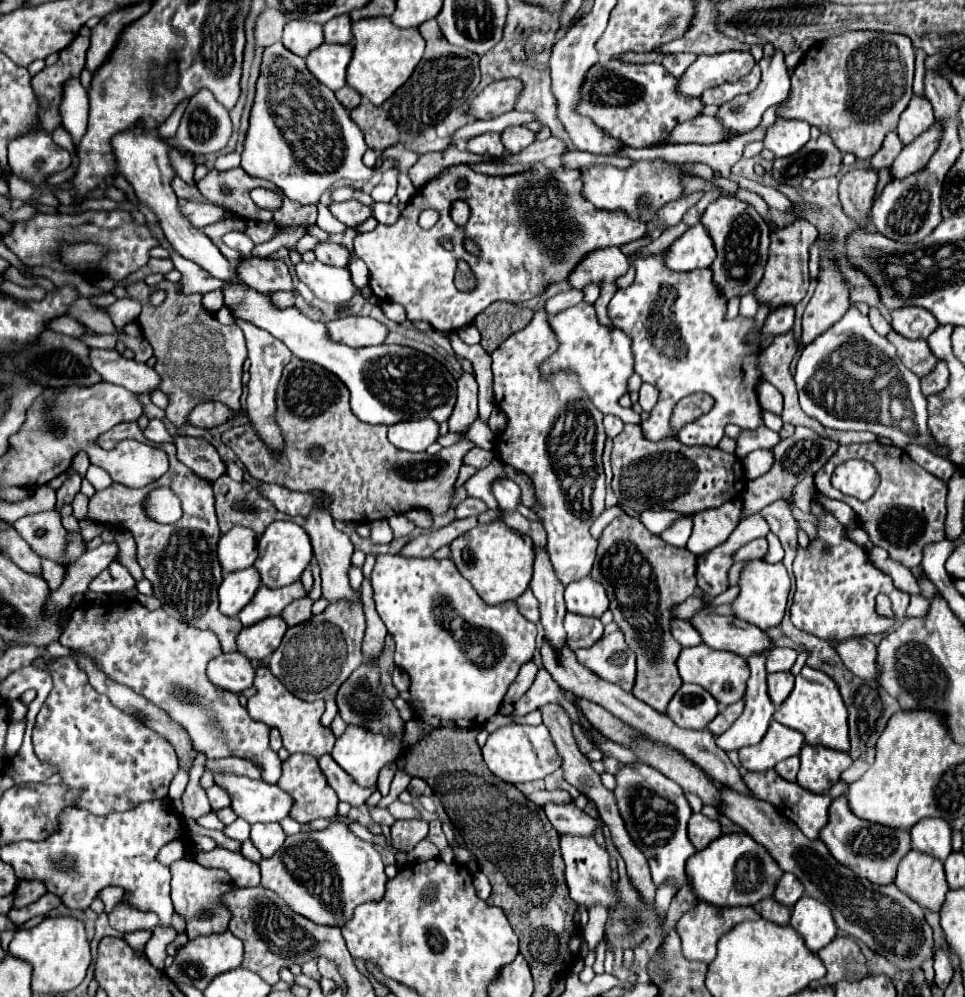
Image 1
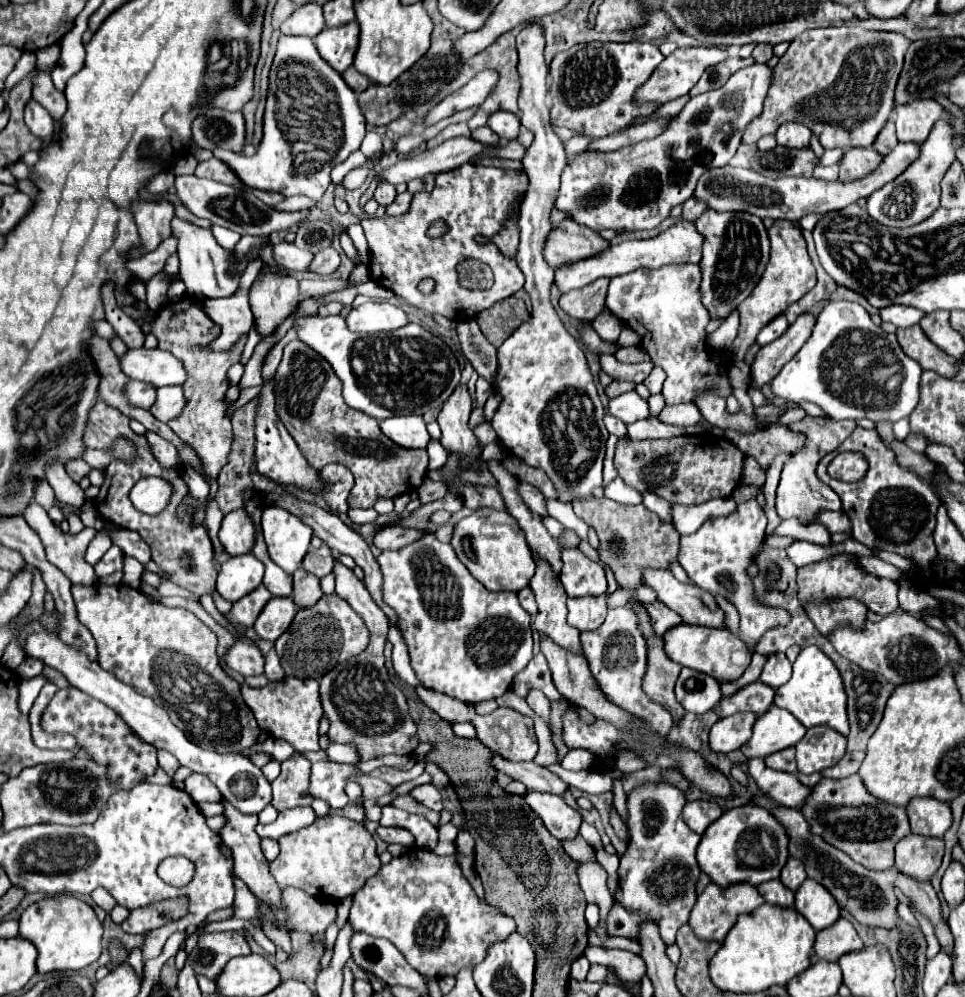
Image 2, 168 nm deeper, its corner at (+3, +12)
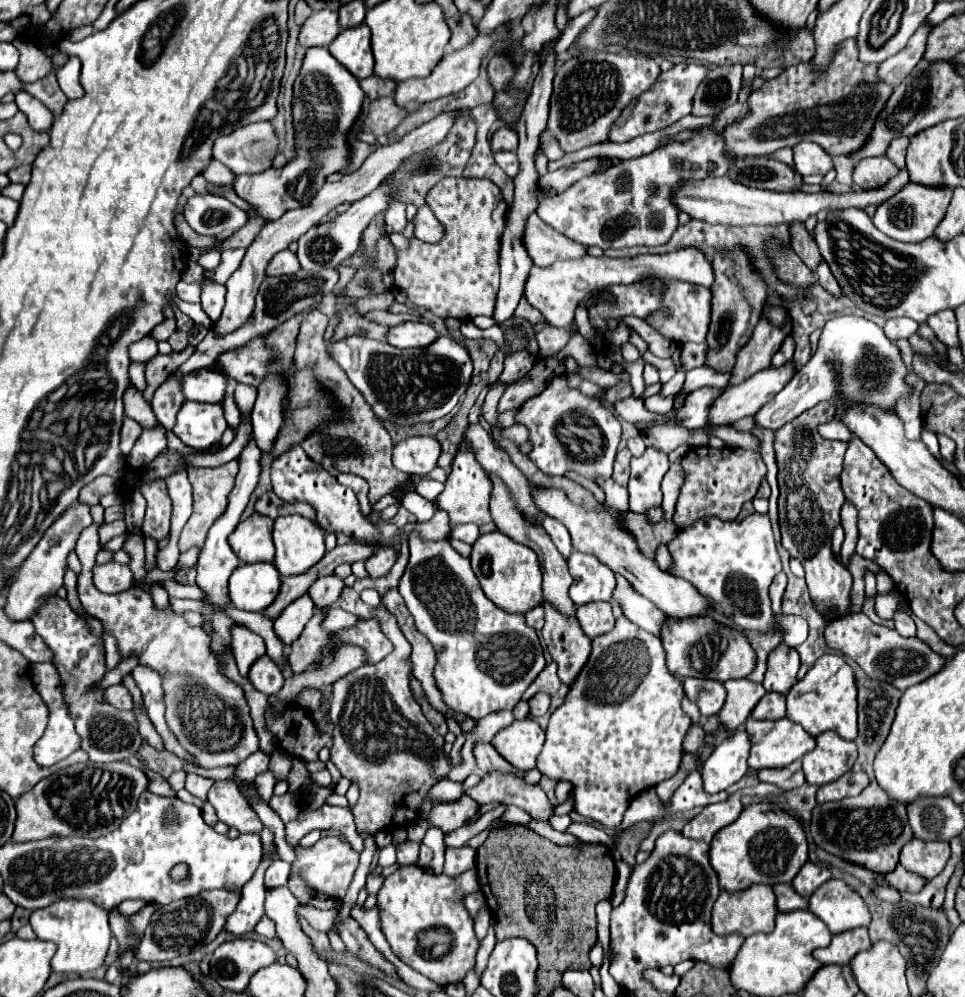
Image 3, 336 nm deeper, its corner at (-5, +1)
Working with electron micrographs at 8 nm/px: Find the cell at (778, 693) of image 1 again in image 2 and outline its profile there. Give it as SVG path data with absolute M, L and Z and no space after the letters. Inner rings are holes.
M772 653L766 659L766 665L762 669L760 681L778 689L780 685L784 685L792 675L792 663L786 659L784 653Z

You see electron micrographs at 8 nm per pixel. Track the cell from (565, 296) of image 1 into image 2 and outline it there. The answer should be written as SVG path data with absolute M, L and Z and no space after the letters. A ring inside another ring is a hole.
M600 278L590 283L584 289L570 291L568 295L560 297L560 309L568 313L572 319L580 321L594 321L598 315L602 315L606 307L606 289L610 283L610 278Z

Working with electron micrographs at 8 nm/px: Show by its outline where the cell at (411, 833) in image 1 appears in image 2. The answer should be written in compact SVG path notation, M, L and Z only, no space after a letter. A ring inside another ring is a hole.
M378 827L376 833L378 833L378 837L384 843L398 843L398 845L404 845L404 847L412 847L414 845L412 833L400 829L400 827Z

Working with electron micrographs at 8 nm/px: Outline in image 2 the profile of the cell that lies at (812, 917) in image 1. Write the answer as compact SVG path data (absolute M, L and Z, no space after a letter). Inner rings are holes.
M806 879L796 891L796 905L794 905L808 923L820 931L830 927L840 917L840 905L830 895L830 891L814 879Z

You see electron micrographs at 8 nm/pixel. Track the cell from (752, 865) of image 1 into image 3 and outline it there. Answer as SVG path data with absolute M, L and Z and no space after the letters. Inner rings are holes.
M770 802L746 806L736 822L716 832L710 844L710 864L718 874L720 888L726 892L746 890L752 884L790 884L806 862L808 842L800 820Z

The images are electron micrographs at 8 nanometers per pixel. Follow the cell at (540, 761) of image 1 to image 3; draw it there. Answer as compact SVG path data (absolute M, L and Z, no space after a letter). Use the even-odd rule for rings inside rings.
M532 718L514 720L492 738L492 746L514 768L518 768L520 772L528 772L536 766L536 758L542 752L544 730Z

